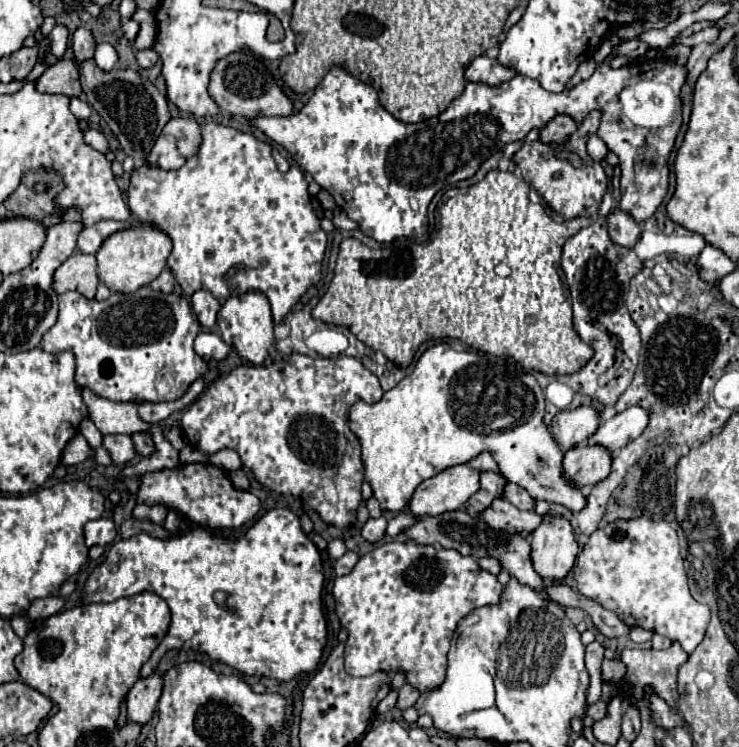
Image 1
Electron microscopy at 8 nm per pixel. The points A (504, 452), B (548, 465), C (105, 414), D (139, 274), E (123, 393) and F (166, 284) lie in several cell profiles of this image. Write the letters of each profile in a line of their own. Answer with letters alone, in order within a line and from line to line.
A B
C
D
E
F

